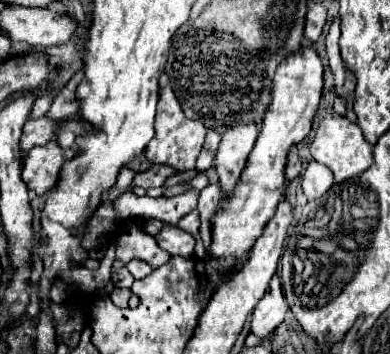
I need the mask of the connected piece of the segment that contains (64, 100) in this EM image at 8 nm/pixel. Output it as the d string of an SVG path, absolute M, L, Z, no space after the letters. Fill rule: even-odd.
M77 71L77 73L69 79L69 83L57 93L57 97L55 97L51 109L47 111L45 117L53 119L53 121L65 121L65 119L69 119L69 117L73 117L73 115L77 113L79 103L77 103L77 99L75 99L75 89L77 89L77 85L81 83L81 79L83 79L83 71Z

